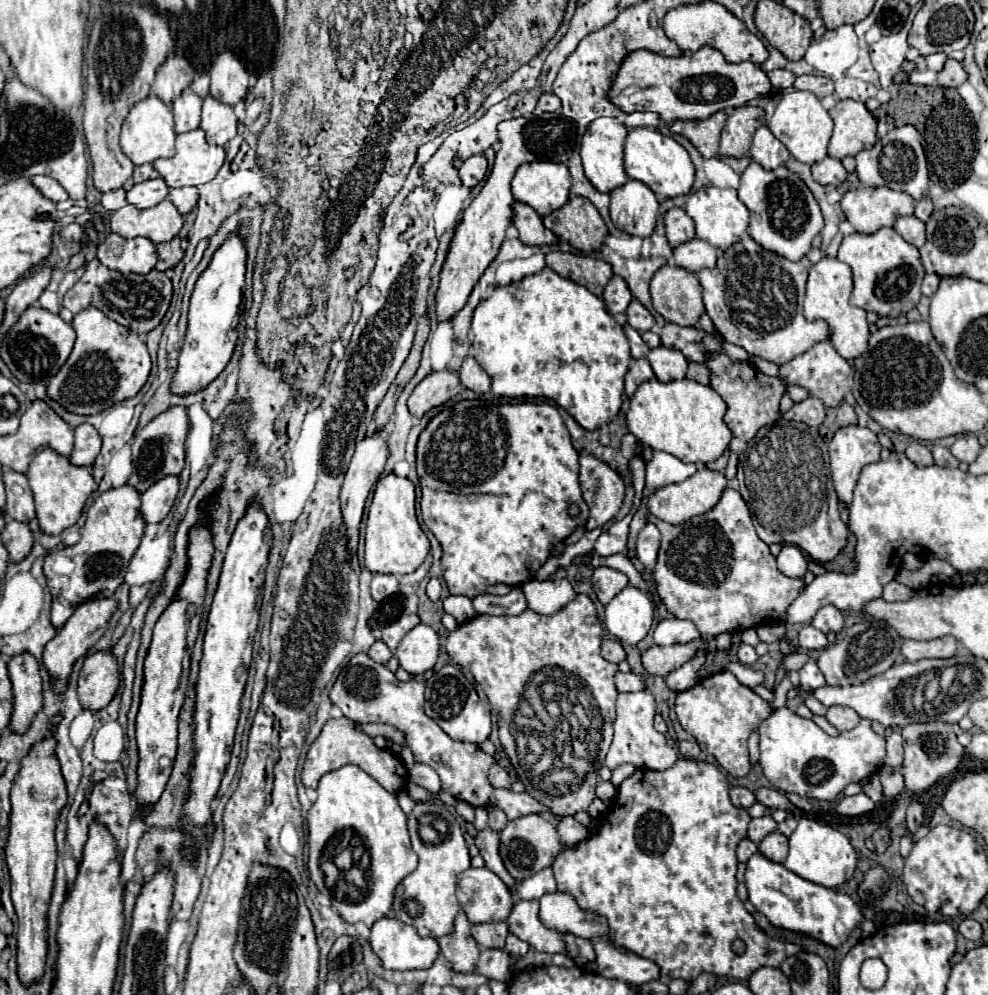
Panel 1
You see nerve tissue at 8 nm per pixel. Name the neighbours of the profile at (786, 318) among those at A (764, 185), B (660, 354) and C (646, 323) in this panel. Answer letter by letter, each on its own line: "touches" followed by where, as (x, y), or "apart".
A: touches (774, 251)
B: apart
C: apart

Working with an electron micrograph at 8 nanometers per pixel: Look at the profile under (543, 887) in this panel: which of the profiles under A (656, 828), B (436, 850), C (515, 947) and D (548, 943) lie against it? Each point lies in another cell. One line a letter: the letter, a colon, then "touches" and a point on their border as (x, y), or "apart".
A: touches (554, 878)
B: apart
C: apart
D: touches (527, 899)

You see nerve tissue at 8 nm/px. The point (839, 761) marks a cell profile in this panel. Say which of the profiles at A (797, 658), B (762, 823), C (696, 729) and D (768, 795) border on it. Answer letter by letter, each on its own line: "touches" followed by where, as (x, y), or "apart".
A: apart
B: apart
C: touches (764, 719)
D: touches (777, 789)

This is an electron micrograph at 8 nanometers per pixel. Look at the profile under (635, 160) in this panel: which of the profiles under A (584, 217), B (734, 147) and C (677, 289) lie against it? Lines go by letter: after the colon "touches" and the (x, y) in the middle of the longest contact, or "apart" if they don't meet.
A: apart
B: apart
C: apart

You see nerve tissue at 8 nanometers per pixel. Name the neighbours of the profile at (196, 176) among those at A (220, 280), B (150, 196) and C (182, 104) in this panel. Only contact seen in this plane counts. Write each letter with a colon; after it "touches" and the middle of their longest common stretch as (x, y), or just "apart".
A: apart
B: touches (164, 181)
C: touches (188, 131)

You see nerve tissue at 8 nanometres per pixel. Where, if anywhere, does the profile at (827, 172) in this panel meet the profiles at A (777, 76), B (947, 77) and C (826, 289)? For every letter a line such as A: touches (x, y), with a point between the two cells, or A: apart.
A: apart
B: apart
C: apart

